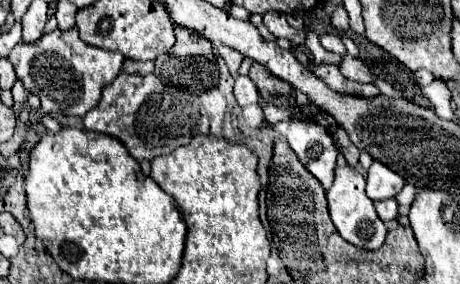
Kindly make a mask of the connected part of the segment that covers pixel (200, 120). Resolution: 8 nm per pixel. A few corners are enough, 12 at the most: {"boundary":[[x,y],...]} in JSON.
{"boundary":[[119,73],[83,117],[151,161],[209,135],[201,97]]}

